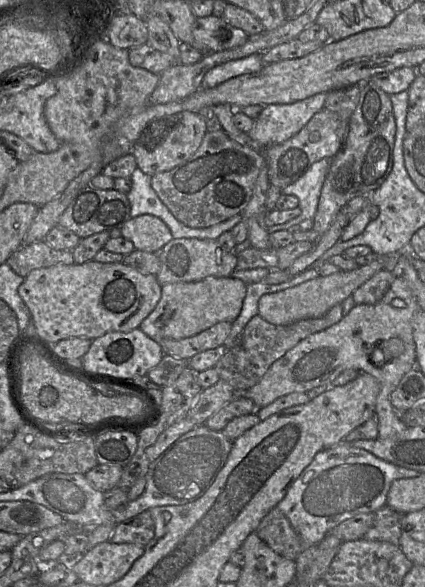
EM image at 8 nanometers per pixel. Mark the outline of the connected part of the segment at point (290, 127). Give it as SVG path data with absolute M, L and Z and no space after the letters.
M318 93L290 104L266 105L247 134L261 149L287 141L324 108L326 99L327 93Z

